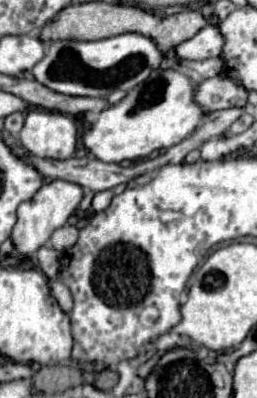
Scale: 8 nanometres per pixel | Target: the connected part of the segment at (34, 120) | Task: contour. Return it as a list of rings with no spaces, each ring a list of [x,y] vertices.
[[[32,109],[20,131],[20,143],[36,157],[68,159],[76,151],[76,123],[58,111]]]

